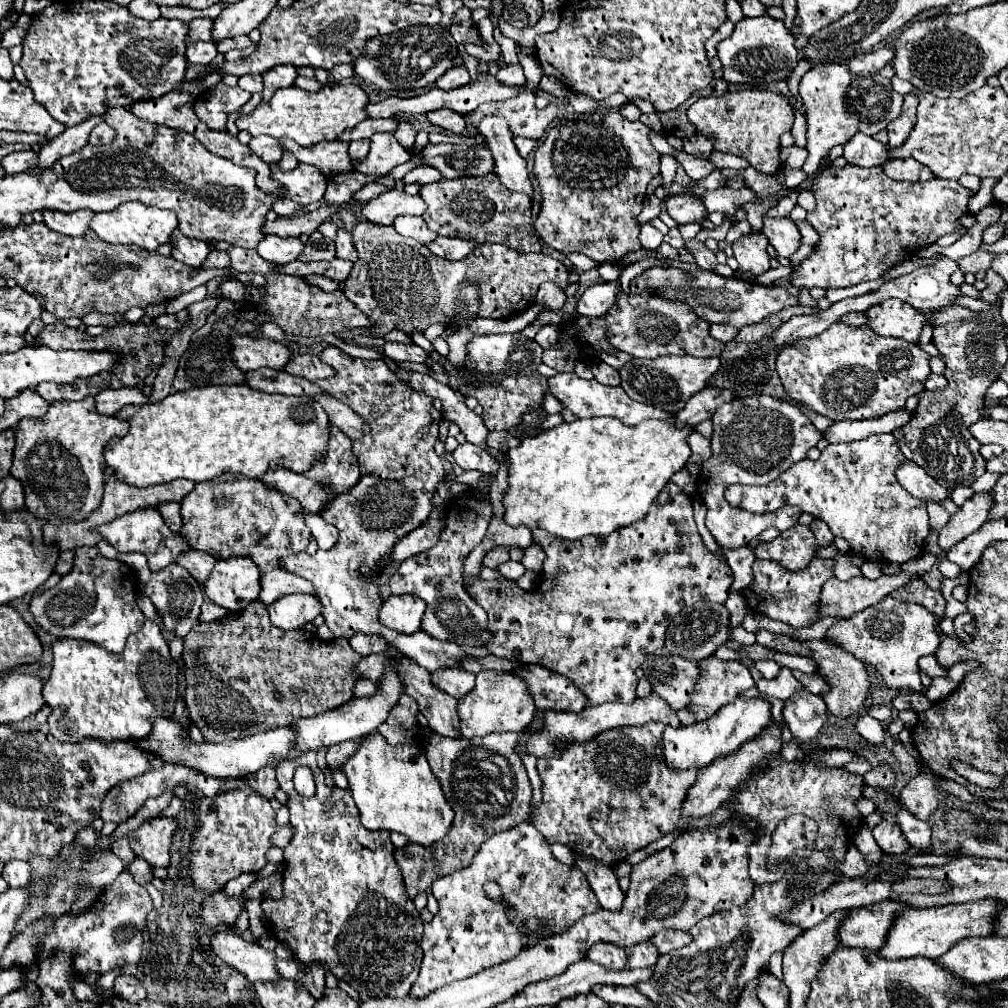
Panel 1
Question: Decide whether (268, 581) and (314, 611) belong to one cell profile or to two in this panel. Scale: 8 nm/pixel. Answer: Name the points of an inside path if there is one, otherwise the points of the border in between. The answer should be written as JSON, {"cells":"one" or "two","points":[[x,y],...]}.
{"cells":"two","points":[[267,606],[274,603],[274,601],[281,599],[284,595],[294,593],[313,593]]}

